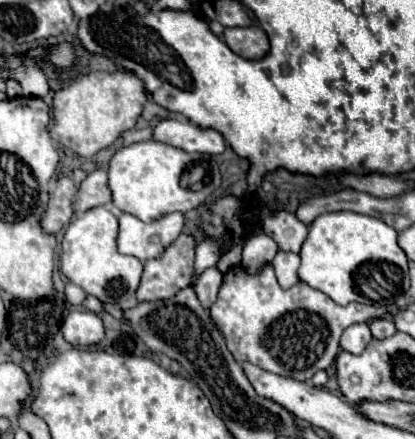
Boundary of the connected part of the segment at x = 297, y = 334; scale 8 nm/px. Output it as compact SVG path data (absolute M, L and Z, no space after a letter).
M238 264L224 274L224 284L220 286L218 300L210 308L210 314L238 364L252 362L272 374L310 382L318 370L326 370L336 360L340 336L350 324L370 322L378 316L394 314L396 310L398 306L380 308L358 302L340 306L306 282L284 290L274 276L272 264L266 264L258 274L250 274Z

